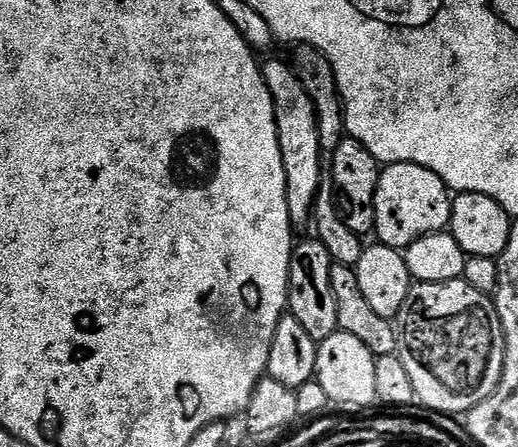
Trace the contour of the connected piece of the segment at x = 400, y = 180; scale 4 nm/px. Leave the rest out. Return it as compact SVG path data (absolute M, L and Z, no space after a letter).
M390 162L379 176L375 192L375 238L380 245L404 252L415 240L442 233L449 225L453 198L443 179L419 164Z

